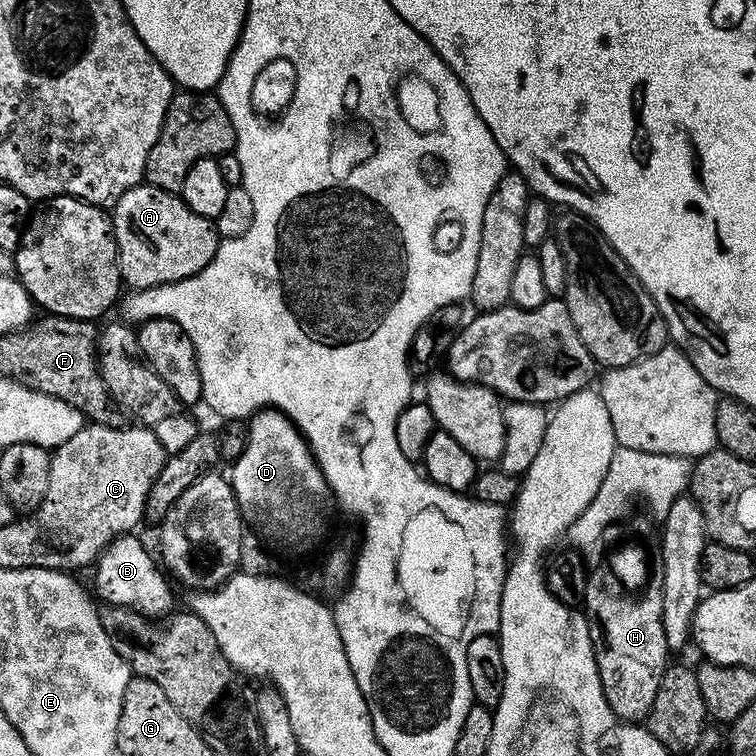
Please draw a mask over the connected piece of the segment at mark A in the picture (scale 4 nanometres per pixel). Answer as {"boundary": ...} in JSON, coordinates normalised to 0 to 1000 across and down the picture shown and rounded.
{"boundary":[[[194,241],[179,243],[167,251],[167,257],[161,257],[161,262],[156,262],[147,276],[146,290],[148,313],[153,316],[153,345],[159,348],[159,368],[175,384],[208,381],[262,362],[283,341],[292,319],[282,292],[274,291],[267,283],[257,283],[257,278],[251,278],[251,272],[246,272],[246,267],[234,255],[205,249]]]}

